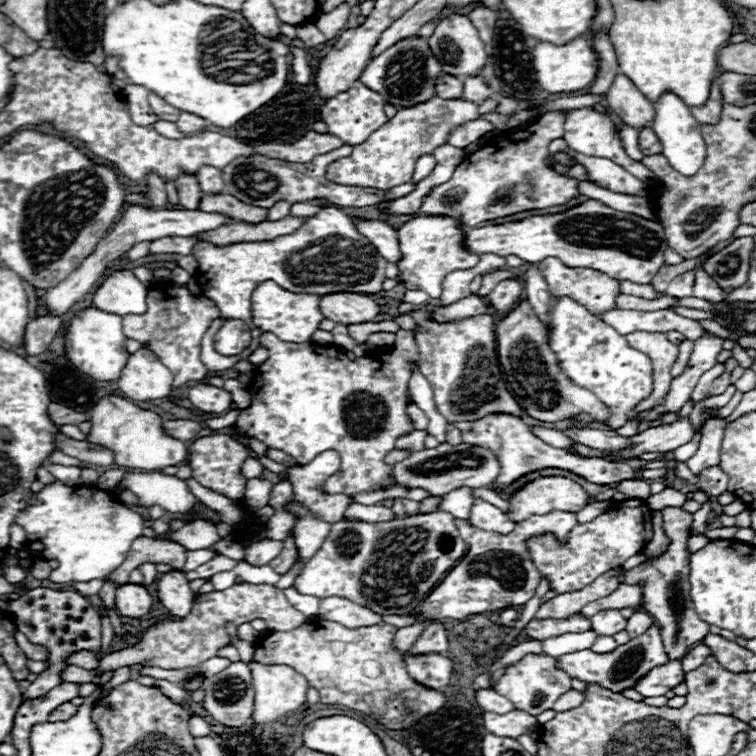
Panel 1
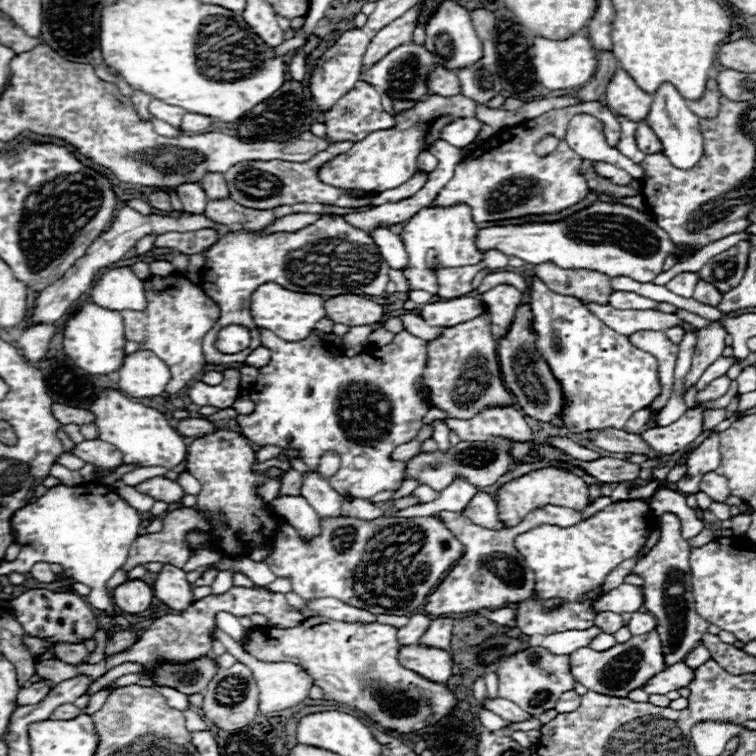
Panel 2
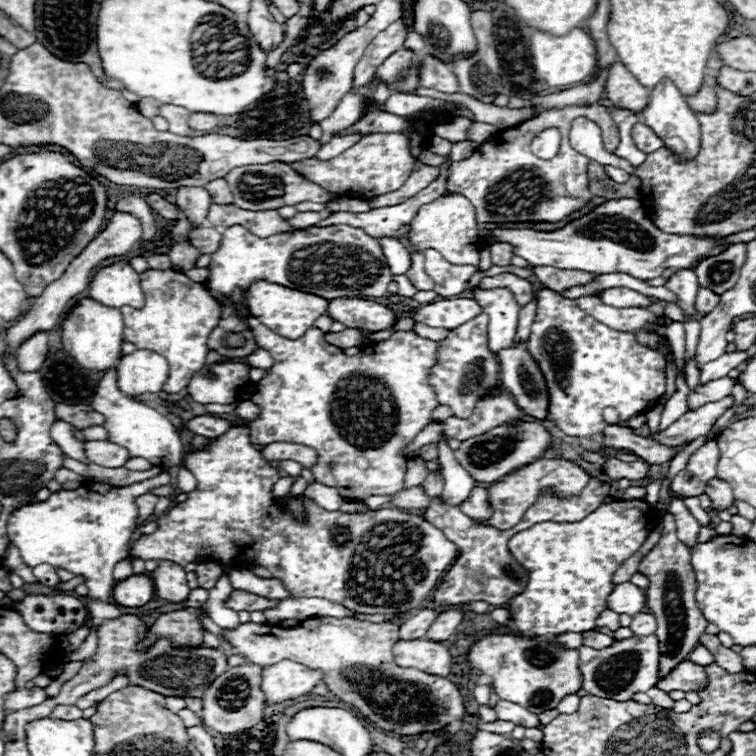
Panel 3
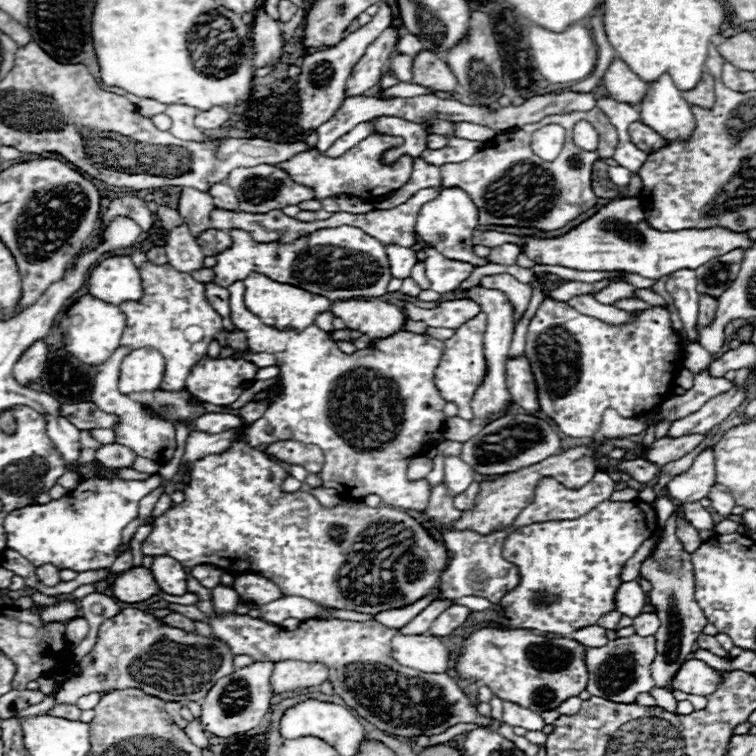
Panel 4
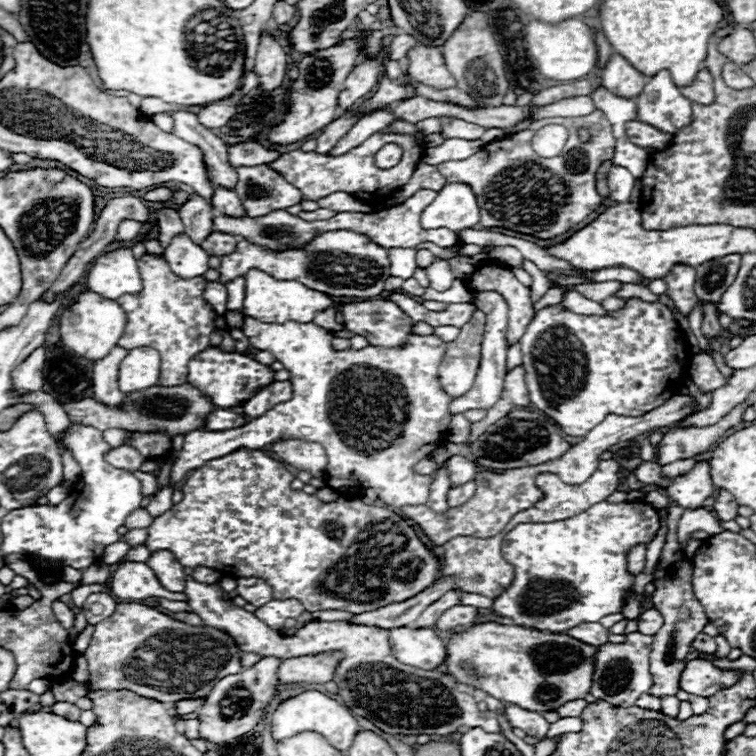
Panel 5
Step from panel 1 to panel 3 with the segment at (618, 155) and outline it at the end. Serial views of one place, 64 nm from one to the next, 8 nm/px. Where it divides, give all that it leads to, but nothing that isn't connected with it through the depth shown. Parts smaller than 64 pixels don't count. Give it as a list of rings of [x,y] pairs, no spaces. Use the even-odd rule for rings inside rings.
[[[576,118],[572,122],[572,130],[570,130],[570,142],[574,146],[578,146],[578,152],[586,154],[590,160],[596,160],[604,166],[614,166],[614,168],[624,168],[626,172],[634,174],[636,168],[632,168],[626,160],[618,158],[616,154],[608,154],[602,146],[602,134],[598,130],[598,126],[594,122],[590,122],[588,118]]]

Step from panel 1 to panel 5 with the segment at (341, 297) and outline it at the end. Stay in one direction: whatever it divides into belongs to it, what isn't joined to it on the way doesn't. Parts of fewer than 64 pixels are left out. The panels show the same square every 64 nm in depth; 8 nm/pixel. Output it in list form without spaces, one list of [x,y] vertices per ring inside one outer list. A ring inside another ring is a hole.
[[[364,300],[336,306],[344,314],[346,330],[364,336],[372,346],[404,346],[414,320],[388,300]]]

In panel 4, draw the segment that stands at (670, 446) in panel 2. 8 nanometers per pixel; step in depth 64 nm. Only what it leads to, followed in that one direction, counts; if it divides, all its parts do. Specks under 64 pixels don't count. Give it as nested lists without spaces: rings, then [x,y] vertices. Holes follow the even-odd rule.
[[[732,386],[726,394],[718,394],[710,402],[706,402],[702,410],[688,414],[686,418],[680,418],[678,422],[672,422],[668,436],[678,438],[682,434],[702,434],[712,430],[714,426],[722,424],[746,400],[746,396],[748,396],[748,386],[744,388]]]

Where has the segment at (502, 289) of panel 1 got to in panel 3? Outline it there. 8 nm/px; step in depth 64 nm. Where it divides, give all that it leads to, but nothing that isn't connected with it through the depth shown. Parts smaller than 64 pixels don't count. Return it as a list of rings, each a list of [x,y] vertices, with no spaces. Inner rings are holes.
[[[472,288],[472,298],[484,308],[488,314],[488,348],[496,356],[498,350],[510,348],[514,334],[516,334],[516,322],[520,306],[514,302],[514,296],[508,290],[494,288],[494,290],[482,290]]]

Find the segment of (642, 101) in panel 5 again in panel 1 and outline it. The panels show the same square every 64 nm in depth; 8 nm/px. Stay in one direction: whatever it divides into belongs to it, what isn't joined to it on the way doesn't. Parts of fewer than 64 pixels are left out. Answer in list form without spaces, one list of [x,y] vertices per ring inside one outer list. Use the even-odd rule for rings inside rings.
[[[674,92],[662,94],[654,102],[654,110],[656,110],[656,116],[650,122],[650,128],[660,138],[662,154],[668,158],[670,166],[674,166],[674,170],[678,170],[680,174],[688,174],[688,176],[696,174],[706,158],[706,144],[700,134],[700,122],[692,116],[690,108]]]

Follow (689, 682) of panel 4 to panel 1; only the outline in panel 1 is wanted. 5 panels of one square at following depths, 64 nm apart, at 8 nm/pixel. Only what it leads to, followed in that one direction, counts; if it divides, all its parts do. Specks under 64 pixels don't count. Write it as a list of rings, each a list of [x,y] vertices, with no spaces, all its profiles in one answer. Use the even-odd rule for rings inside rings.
[[[666,662],[666,666],[654,668],[652,674],[648,674],[646,678],[642,678],[642,682],[638,682],[636,690],[644,696],[664,696],[668,690],[672,690],[674,686],[682,684],[686,678],[686,672],[682,670],[680,662]]]

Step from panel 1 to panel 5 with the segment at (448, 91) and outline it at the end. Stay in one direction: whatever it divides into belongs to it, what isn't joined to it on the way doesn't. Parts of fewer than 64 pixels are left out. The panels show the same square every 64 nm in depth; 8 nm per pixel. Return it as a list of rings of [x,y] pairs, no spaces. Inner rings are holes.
[[[418,44],[410,48],[410,52],[406,54],[406,62],[408,62],[408,76],[416,82],[442,90],[456,86],[456,80],[448,72],[438,46]]]

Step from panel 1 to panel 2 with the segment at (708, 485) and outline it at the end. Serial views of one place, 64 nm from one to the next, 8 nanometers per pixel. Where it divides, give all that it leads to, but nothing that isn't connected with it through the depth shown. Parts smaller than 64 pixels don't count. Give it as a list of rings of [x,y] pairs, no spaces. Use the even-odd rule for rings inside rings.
[[[710,472],[706,474],[706,478],[702,478],[702,492],[706,492],[714,502],[726,502],[726,498],[730,496],[726,478],[718,476],[716,472]]]

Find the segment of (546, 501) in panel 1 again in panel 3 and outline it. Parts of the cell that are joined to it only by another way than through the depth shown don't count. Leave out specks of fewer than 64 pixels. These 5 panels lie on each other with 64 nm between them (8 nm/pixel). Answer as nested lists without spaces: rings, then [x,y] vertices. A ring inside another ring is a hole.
[[[564,458],[538,460],[530,466],[524,466],[522,470],[508,474],[506,480],[500,480],[488,486],[488,502],[492,506],[492,516],[484,522],[480,520],[474,520],[474,522],[482,526],[494,526],[498,530],[508,530],[510,526],[522,520],[522,514],[528,510],[528,506],[532,506],[538,500],[538,494],[544,488],[554,488],[558,490],[558,494],[566,496],[566,494],[580,494],[588,482],[590,482],[590,472],[586,472],[582,466],[578,466],[572,460],[564,460]]]

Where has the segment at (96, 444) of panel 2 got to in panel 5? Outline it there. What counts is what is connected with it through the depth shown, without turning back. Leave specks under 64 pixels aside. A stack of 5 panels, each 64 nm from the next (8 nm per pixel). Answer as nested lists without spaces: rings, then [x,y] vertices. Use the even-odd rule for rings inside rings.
[[[120,446],[120,448],[112,448],[106,454],[106,462],[110,462],[110,466],[120,468],[120,470],[130,470],[136,472],[140,470],[140,466],[146,462],[148,458],[144,458],[136,448],[132,446]]]

